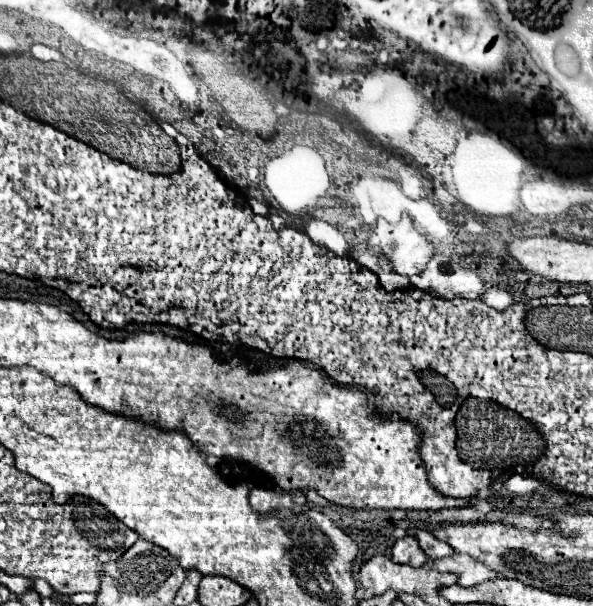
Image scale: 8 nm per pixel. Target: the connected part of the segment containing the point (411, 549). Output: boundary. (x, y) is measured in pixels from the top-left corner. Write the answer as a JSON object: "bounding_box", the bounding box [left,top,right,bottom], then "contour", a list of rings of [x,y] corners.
{"bounding_box":[392,536,428,568],"contour":[[[404,536],[404,538],[396,540],[396,544],[392,548],[392,560],[418,568],[418,566],[424,566],[428,562],[428,556],[418,546],[418,540],[414,536]]]}

